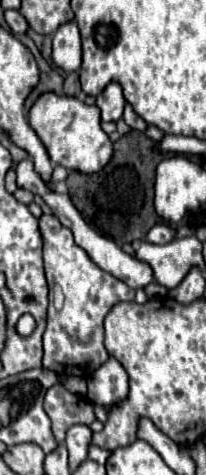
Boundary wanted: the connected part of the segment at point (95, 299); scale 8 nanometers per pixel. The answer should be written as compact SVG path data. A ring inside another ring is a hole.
M44 214L40 218L40 230L44 236L44 272L50 290L42 340L42 368L52 370L58 376L90 378L94 370L110 358L104 348L104 318L114 304L134 300L134 290L98 268L56 216Z

